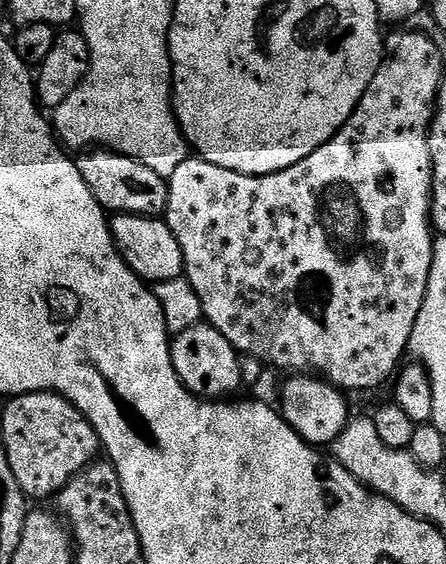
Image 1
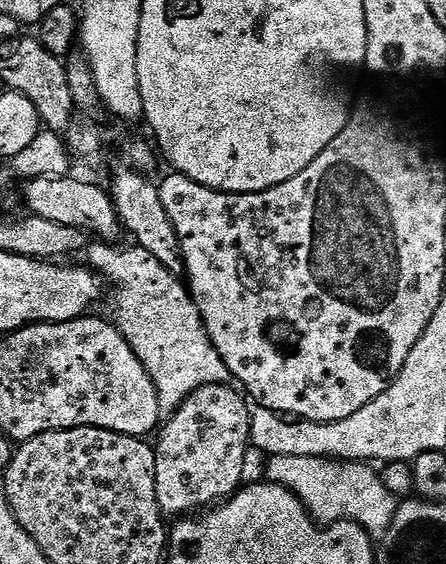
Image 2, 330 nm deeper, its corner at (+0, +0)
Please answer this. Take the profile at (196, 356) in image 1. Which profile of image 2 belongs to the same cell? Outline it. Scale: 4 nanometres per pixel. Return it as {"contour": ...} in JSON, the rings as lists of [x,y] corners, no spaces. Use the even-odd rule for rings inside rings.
{"contour":[[[228,384],[202,385],[190,393],[172,416],[163,421],[158,432],[160,441],[155,441],[154,447],[156,449],[156,497],[160,511],[165,517],[184,518],[197,510],[207,510],[219,505],[233,496],[245,483],[244,459],[247,458],[248,452],[250,453],[252,414],[249,401],[235,390],[237,391],[235,387]]]}

